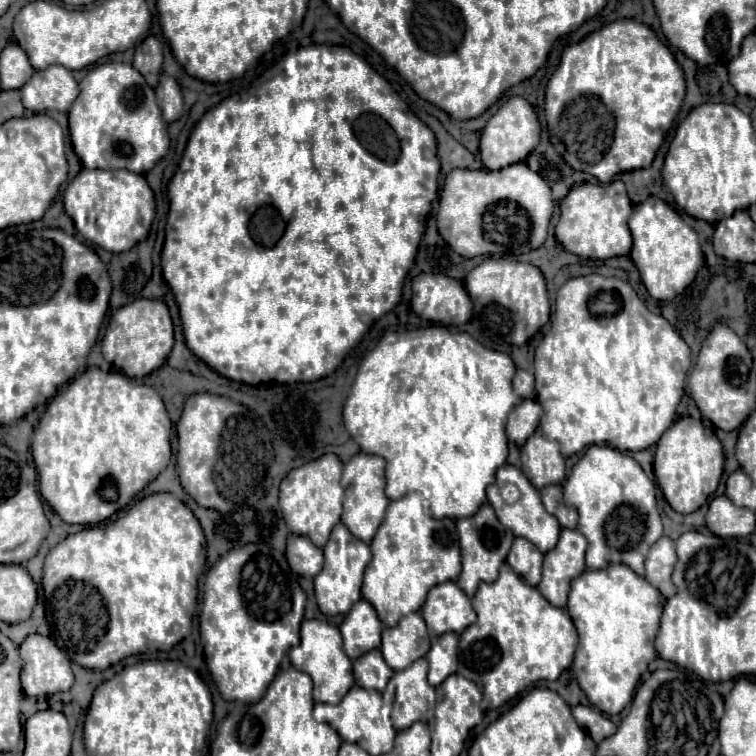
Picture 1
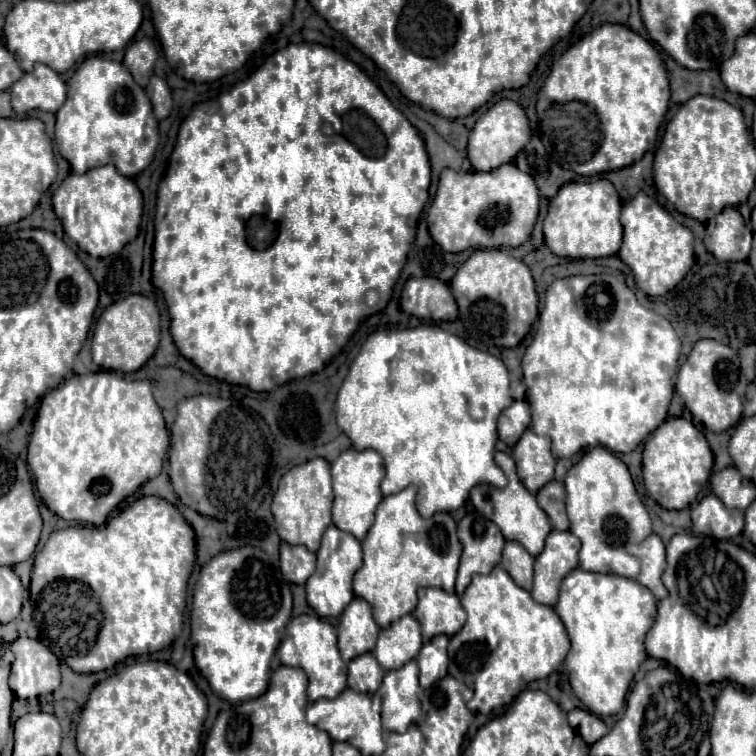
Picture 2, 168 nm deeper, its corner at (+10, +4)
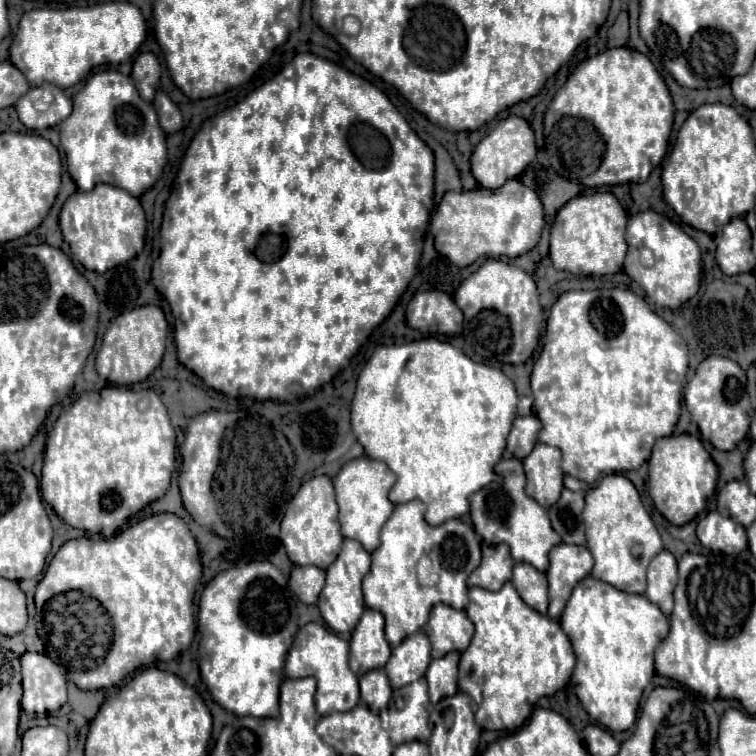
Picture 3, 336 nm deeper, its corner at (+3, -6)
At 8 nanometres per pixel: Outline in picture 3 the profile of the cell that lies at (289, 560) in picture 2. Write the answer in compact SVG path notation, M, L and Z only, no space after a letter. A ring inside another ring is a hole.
M295 566L289 584L303 604L317 604L325 584L325 572L315 566Z

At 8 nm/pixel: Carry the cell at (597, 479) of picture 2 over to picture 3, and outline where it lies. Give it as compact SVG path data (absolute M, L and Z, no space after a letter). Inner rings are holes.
M621 474L605 476L599 486L585 494L583 518L587 528L587 548L595 558L591 574L619 590L643 594L647 588L647 566L651 558L663 550L663 544L631 480Z

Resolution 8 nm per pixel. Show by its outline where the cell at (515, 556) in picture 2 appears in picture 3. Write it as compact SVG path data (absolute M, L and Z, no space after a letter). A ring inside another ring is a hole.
M515 564L513 568L513 586L517 588L519 596L539 614L547 614L549 608L549 594L547 594L547 578L531 564Z

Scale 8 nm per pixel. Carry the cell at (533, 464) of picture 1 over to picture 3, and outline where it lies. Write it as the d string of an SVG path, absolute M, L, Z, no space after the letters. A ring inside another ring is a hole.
M537 444L523 460L527 474L527 494L535 498L545 510L549 510L561 496L563 490L563 470L561 452L547 444Z

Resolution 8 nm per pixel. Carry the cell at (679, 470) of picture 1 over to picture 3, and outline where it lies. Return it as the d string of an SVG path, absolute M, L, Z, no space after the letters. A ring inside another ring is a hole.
M673 434L659 438L649 458L649 480L647 488L655 502L655 508L675 526L691 522L707 504L707 498L715 494L717 466L711 462L709 452L703 448L699 438L689 434ZM705 496L705 504L703 504Z

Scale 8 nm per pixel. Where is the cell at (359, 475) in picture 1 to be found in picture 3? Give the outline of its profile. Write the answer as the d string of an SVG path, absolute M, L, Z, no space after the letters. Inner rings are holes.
M367 456L347 462L341 468L341 472L333 478L335 496L339 504L341 532L345 538L359 540L367 548L367 552L373 552L379 546L379 532L395 508L393 502L387 498L395 480L397 480L395 474L389 470L385 462L373 460Z

